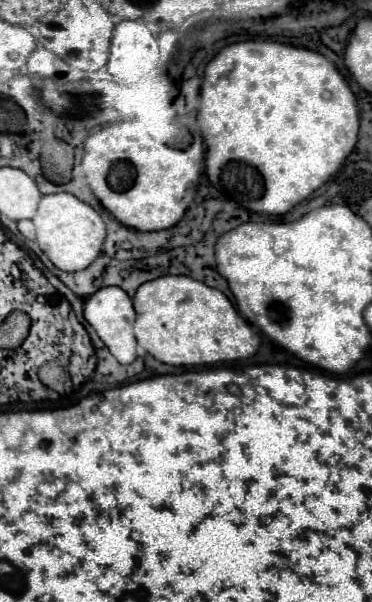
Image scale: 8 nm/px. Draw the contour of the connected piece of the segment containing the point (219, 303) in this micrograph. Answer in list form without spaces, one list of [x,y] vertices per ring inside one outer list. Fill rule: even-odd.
[[[160,276],[142,284],[134,296],[134,310],[138,314],[134,324],[134,336],[138,344],[146,348],[156,360],[170,366],[198,366],[244,360],[254,356],[260,346],[260,334],[238,314],[228,296],[190,276]]]

